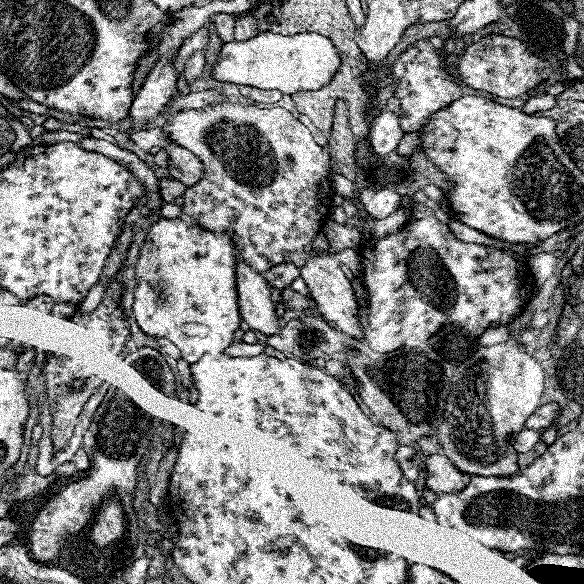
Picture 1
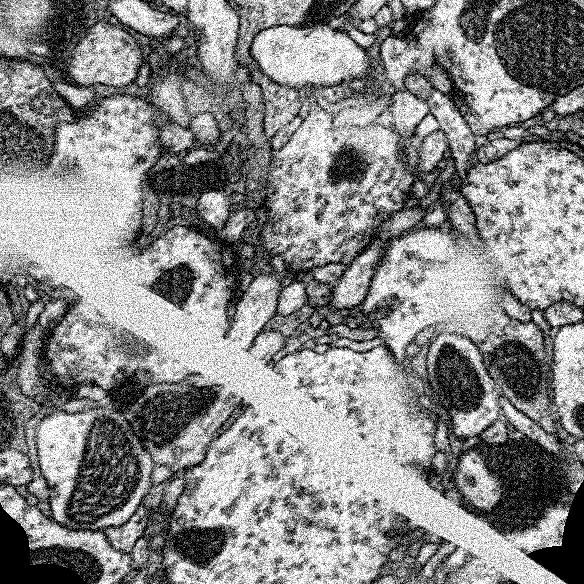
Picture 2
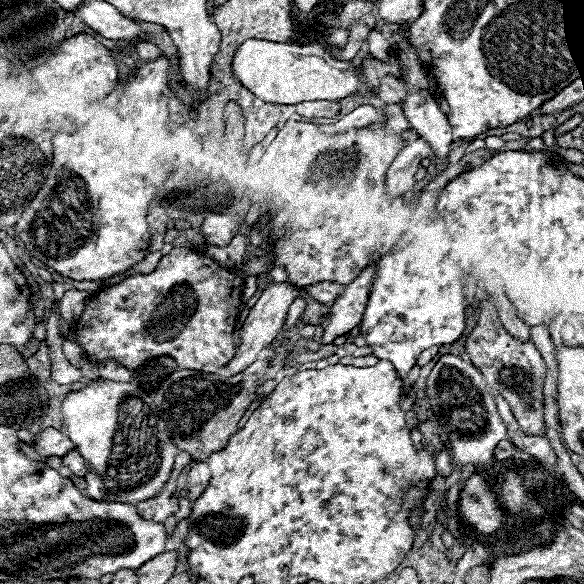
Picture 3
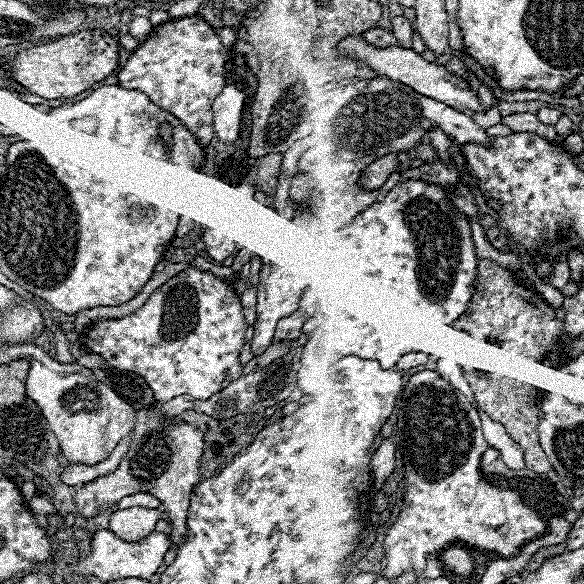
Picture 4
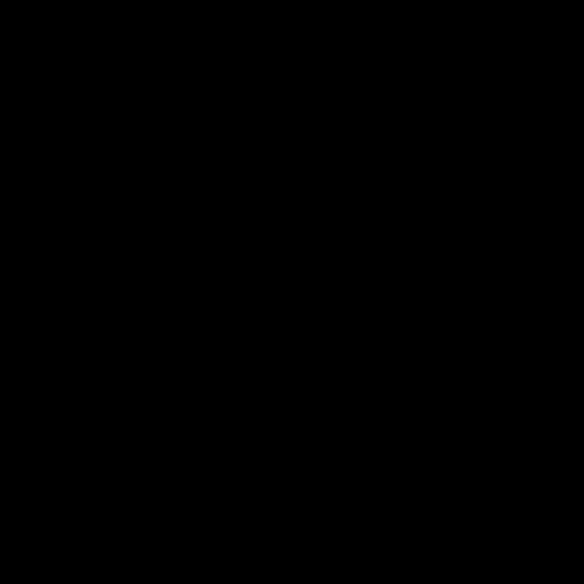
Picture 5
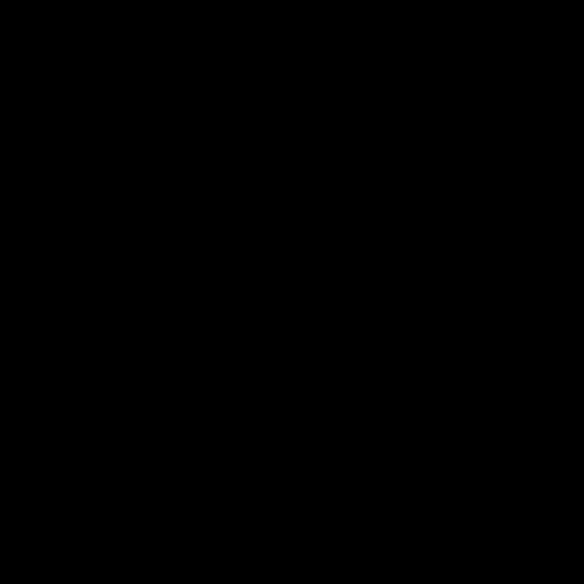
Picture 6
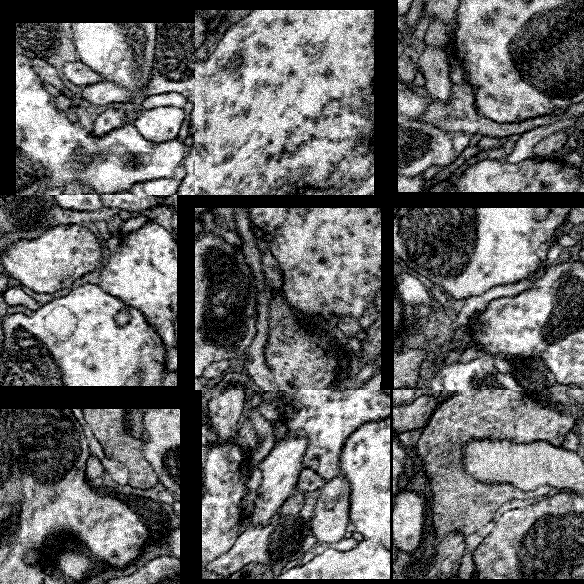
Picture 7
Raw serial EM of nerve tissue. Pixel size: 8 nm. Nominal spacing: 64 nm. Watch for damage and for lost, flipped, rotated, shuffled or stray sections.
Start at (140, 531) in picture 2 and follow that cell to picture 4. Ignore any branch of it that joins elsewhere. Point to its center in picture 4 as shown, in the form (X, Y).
(131, 524)

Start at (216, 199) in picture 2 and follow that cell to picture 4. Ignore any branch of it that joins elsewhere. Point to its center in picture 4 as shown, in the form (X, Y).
(220, 240)

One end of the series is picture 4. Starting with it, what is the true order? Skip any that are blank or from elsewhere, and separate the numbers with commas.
4, 7, 1, 3, 2

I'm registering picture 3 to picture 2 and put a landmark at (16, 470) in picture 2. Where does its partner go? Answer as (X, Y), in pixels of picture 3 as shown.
(48, 445)

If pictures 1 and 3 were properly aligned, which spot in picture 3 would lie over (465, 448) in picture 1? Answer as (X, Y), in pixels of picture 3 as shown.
(140, 472)

